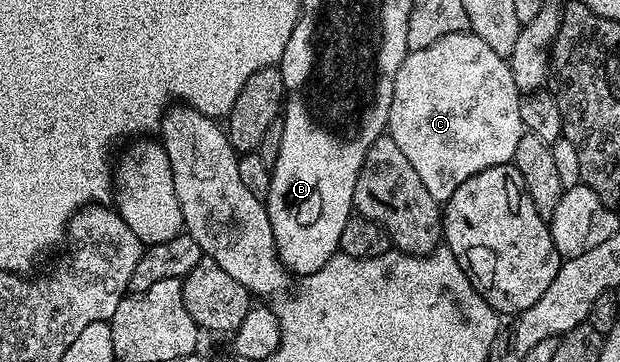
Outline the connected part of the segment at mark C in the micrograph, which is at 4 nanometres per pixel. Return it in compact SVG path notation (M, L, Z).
M470 30L458 32L457 34L445 34L445 38L437 38L433 46L425 46L425 50L413 50L407 53L407 57L401 62L401 70L397 70L395 81L393 82L393 106L389 106L389 122L387 123L387 132L397 142L401 154L405 154L405 159L417 170L421 183L424 184L425 190L433 194L433 198L440 202L445 202L465 182L468 178L473 178L473 174L481 174L481 170L489 170L489 166L501 166L514 161L517 142L521 142L523 133L523 119L519 109L521 93L517 82L511 73L510 63L504 57L493 54L492 48L486 42L481 42Z

